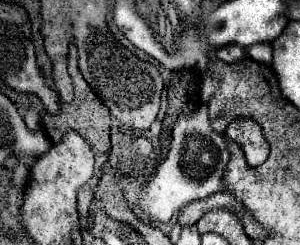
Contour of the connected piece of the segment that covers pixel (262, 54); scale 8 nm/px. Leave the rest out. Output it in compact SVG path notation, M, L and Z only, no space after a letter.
M270 43L252 45L252 47L246 49L246 51L248 51L248 55L250 55L252 59L256 59L258 63L266 63L266 65L270 65L270 61L272 61L272 45L270 45Z

